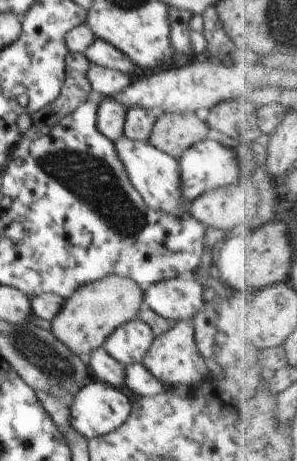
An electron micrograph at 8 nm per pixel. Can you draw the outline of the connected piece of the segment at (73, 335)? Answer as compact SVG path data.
M108 276L107 278L80 286L71 297L64 299L61 311L51 319L50 332L75 353L86 364L90 353L106 343L111 333L138 318L143 305L143 290L129 277Z

